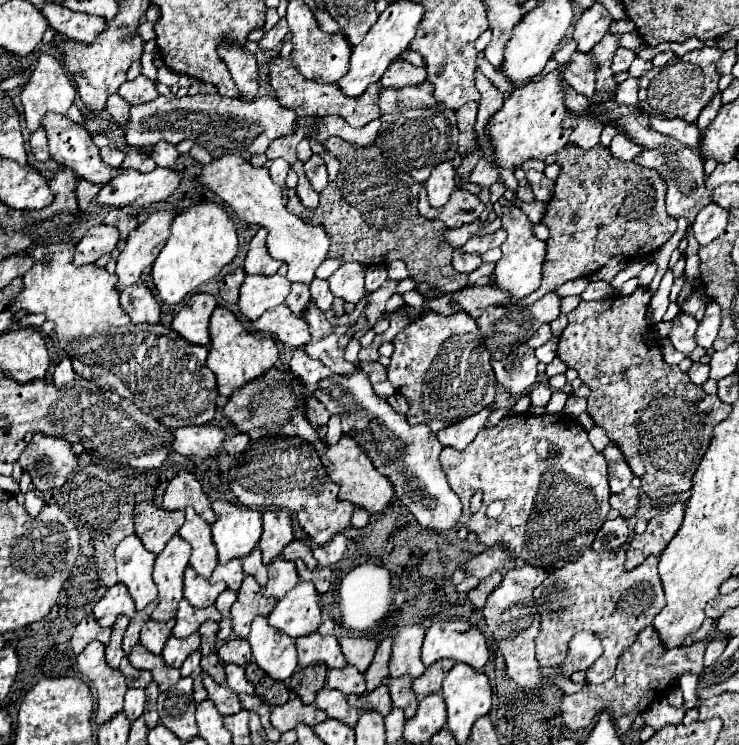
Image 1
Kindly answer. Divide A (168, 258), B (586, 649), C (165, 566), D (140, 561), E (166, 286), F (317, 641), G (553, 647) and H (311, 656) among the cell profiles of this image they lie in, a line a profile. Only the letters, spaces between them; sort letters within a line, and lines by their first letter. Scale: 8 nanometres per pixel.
A E
B
C
D
F H
G

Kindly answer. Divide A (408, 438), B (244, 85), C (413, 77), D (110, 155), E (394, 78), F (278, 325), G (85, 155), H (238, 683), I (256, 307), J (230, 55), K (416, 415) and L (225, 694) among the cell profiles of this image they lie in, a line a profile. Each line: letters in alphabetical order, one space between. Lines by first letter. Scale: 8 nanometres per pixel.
A
B J
C E
D
F
G
H
I
K
L

